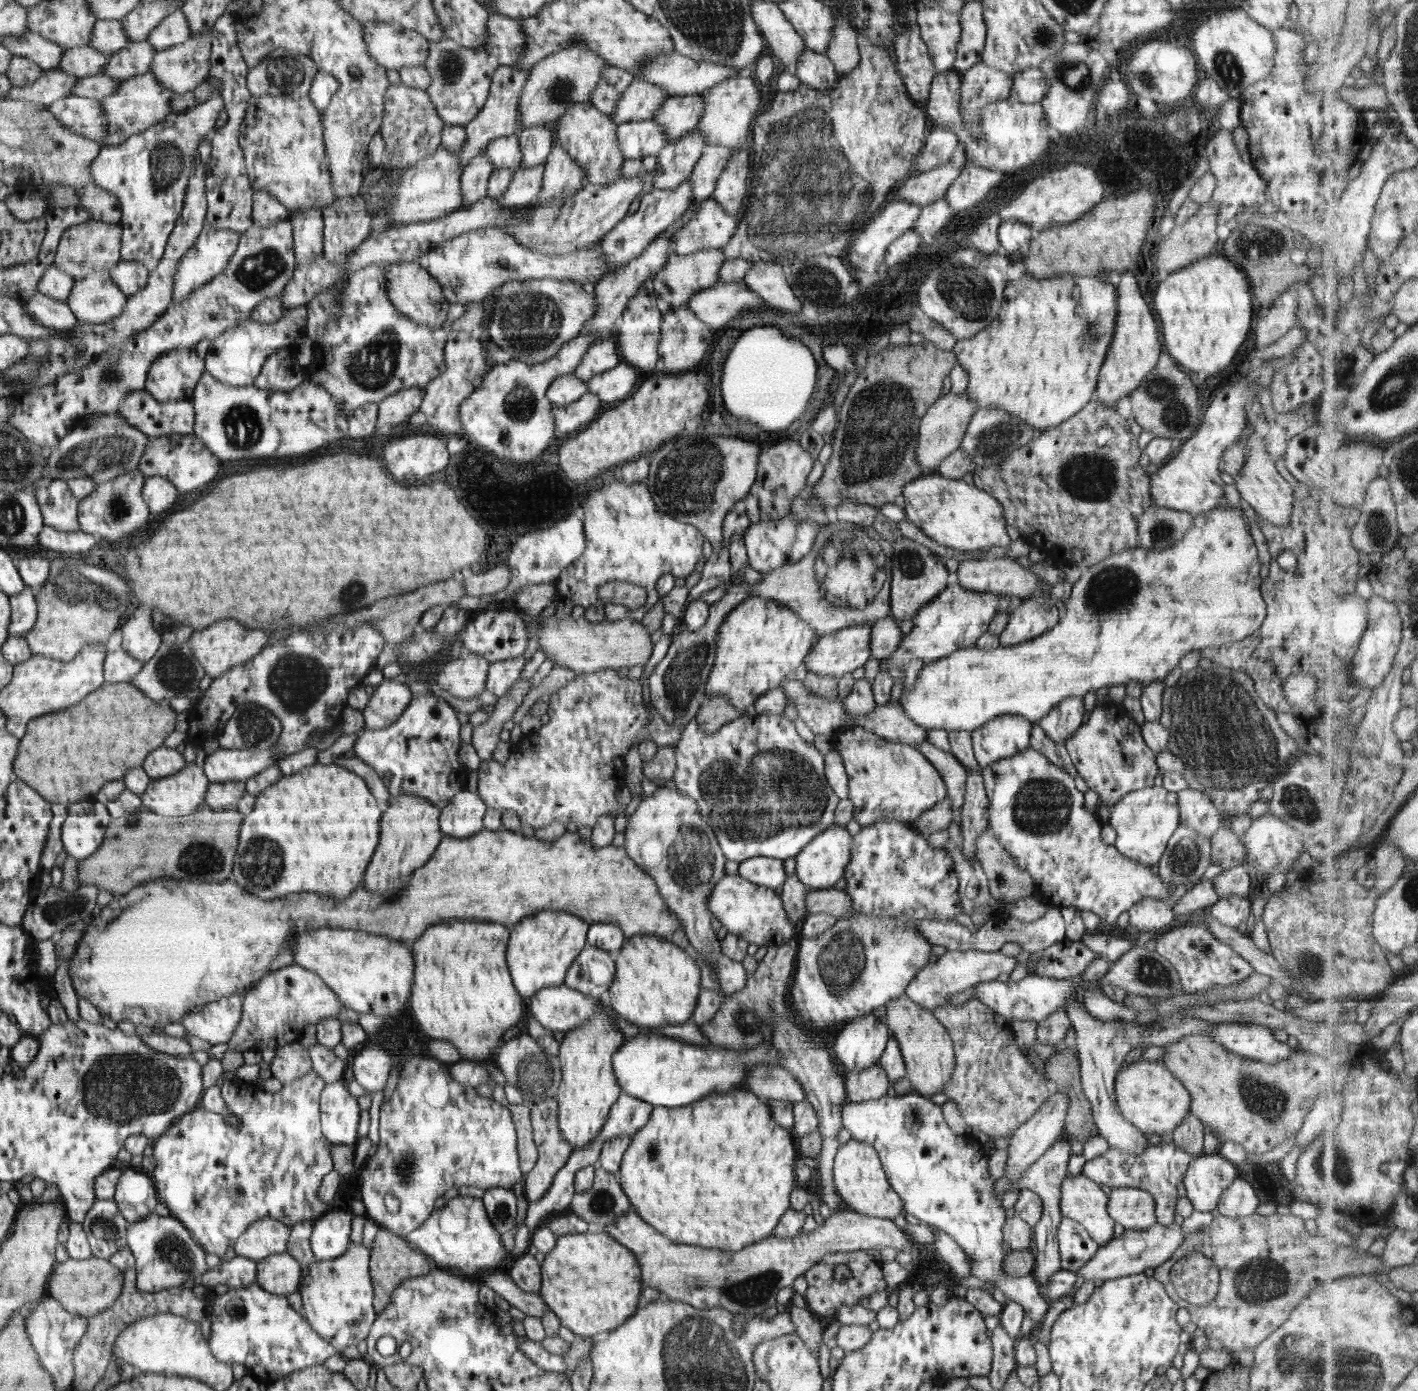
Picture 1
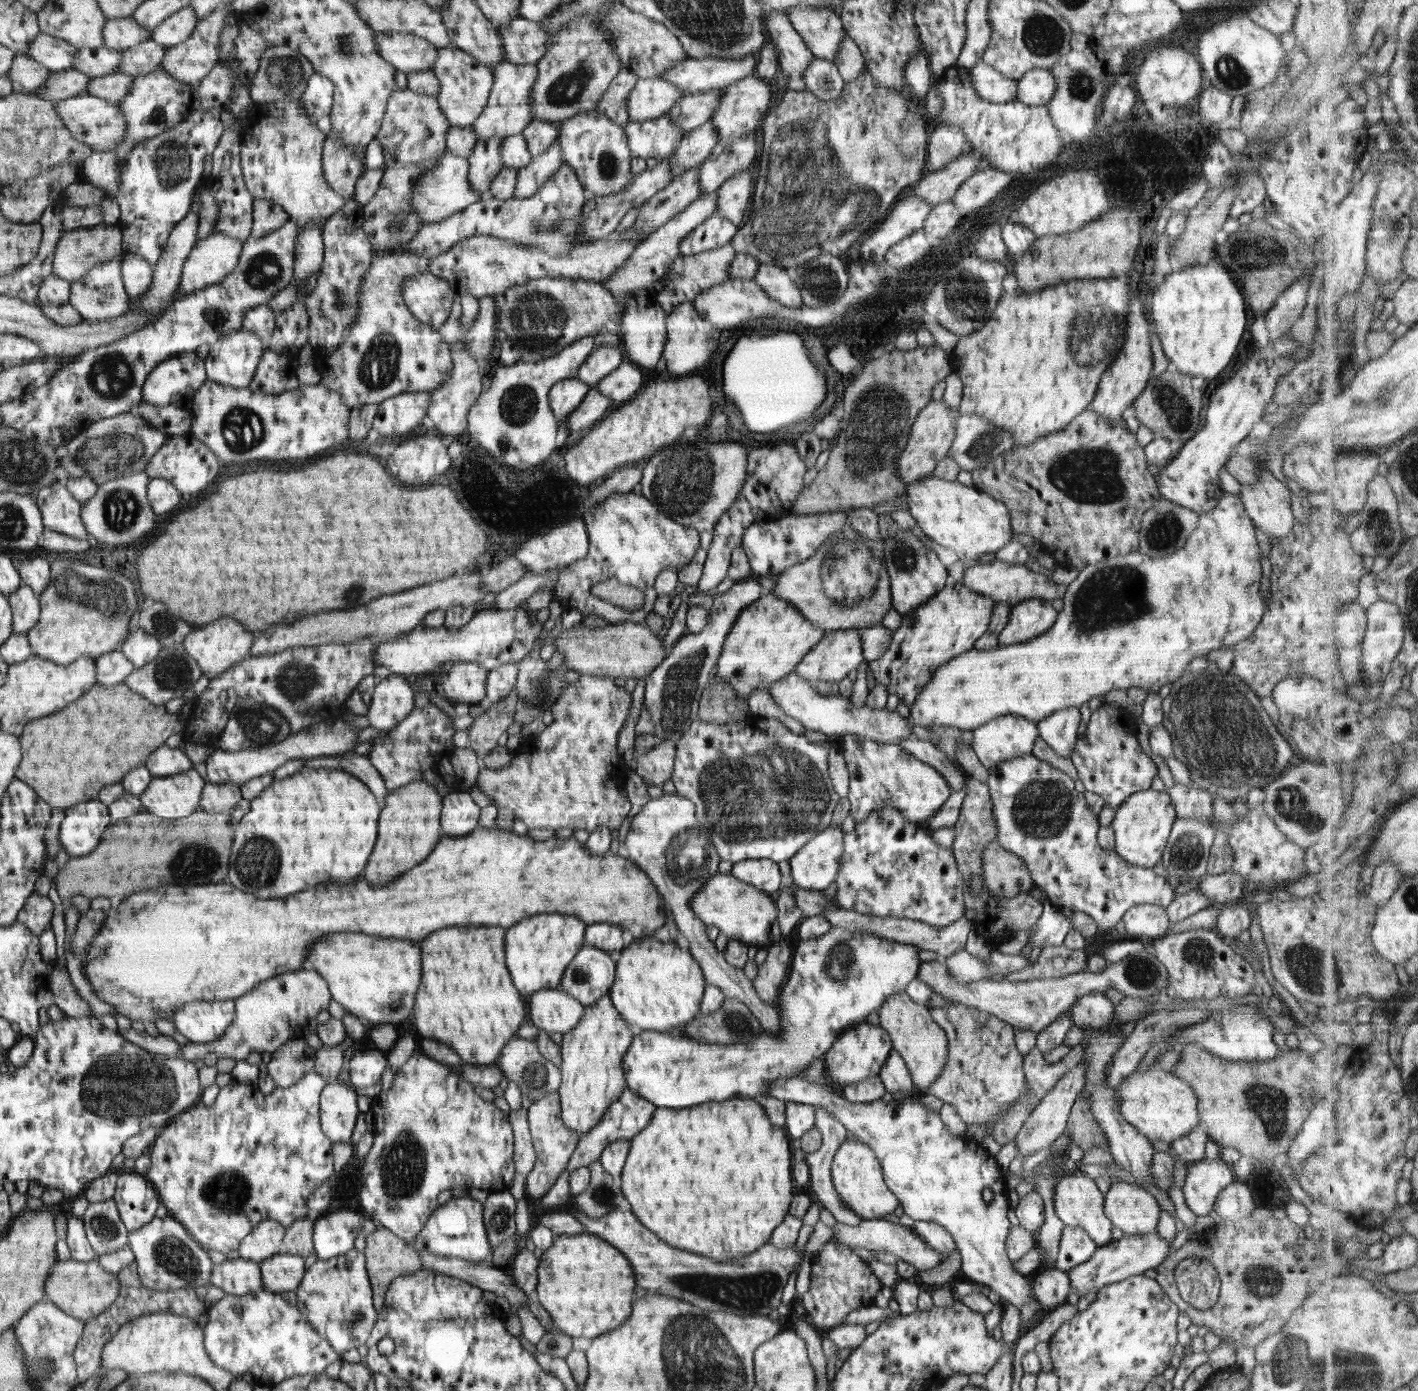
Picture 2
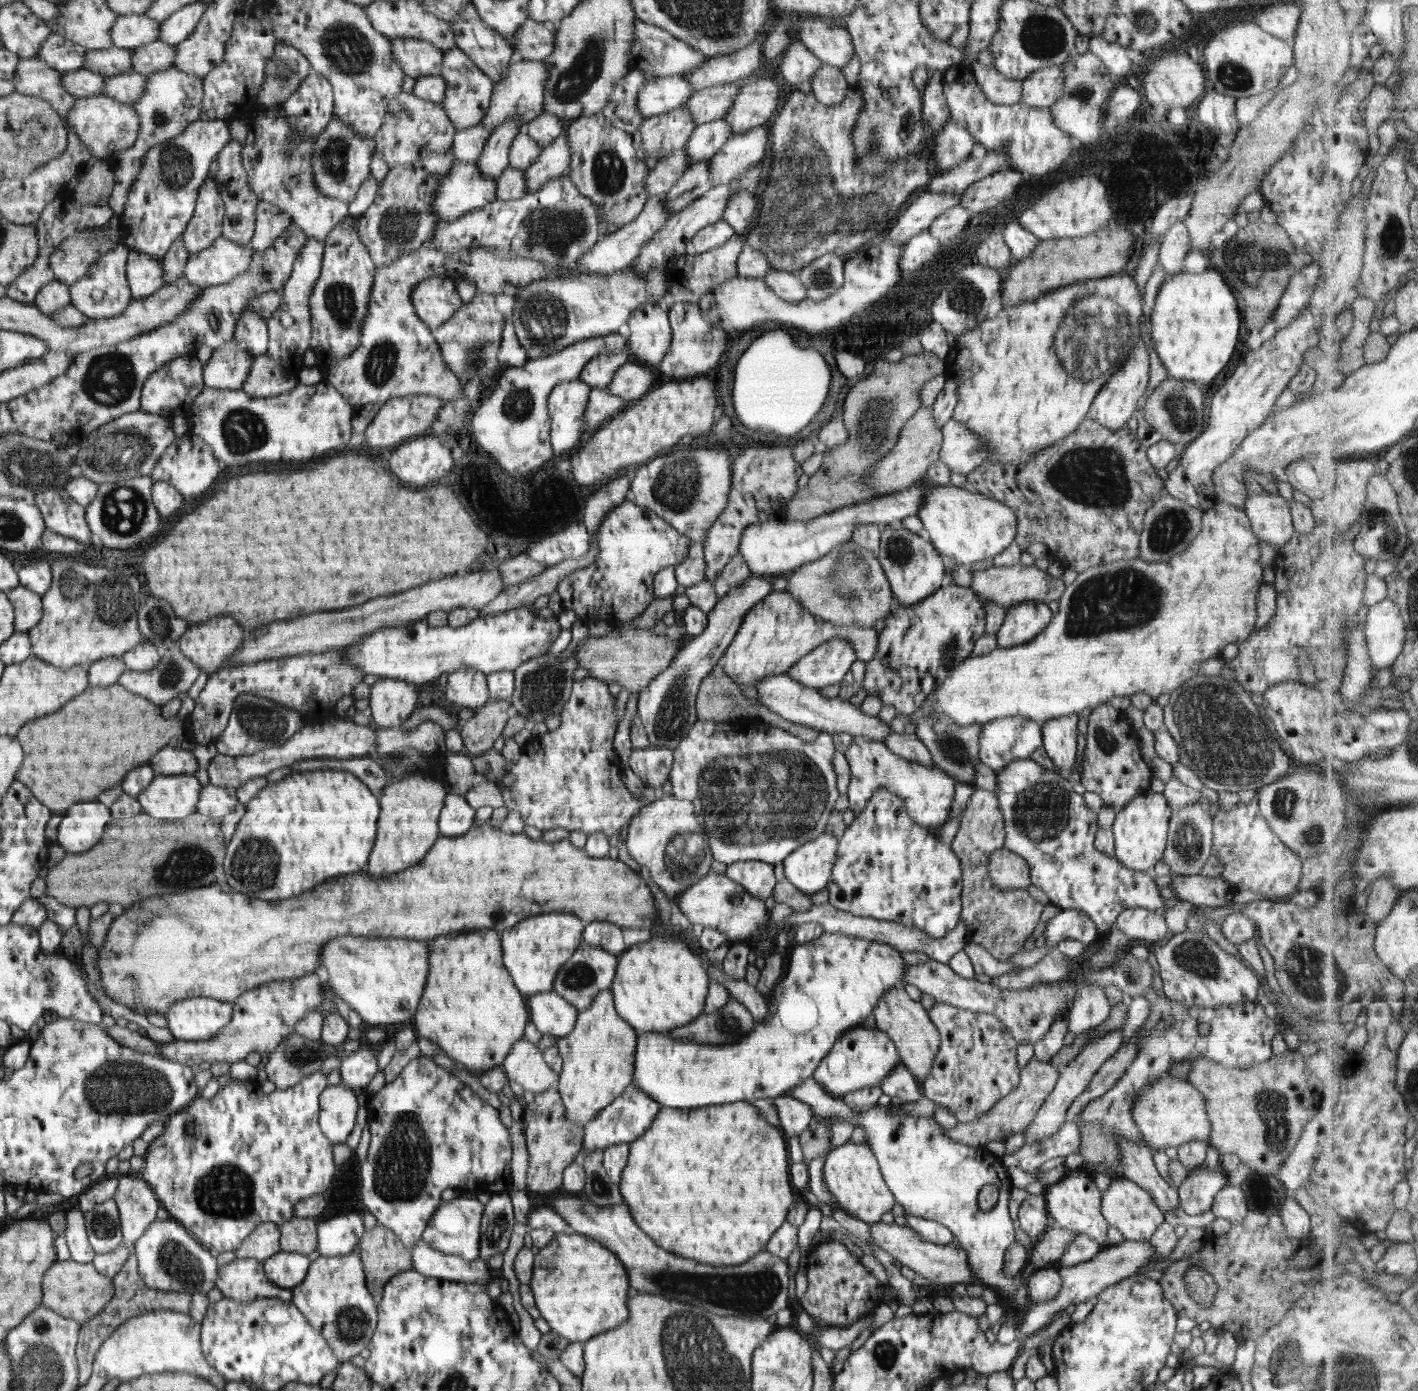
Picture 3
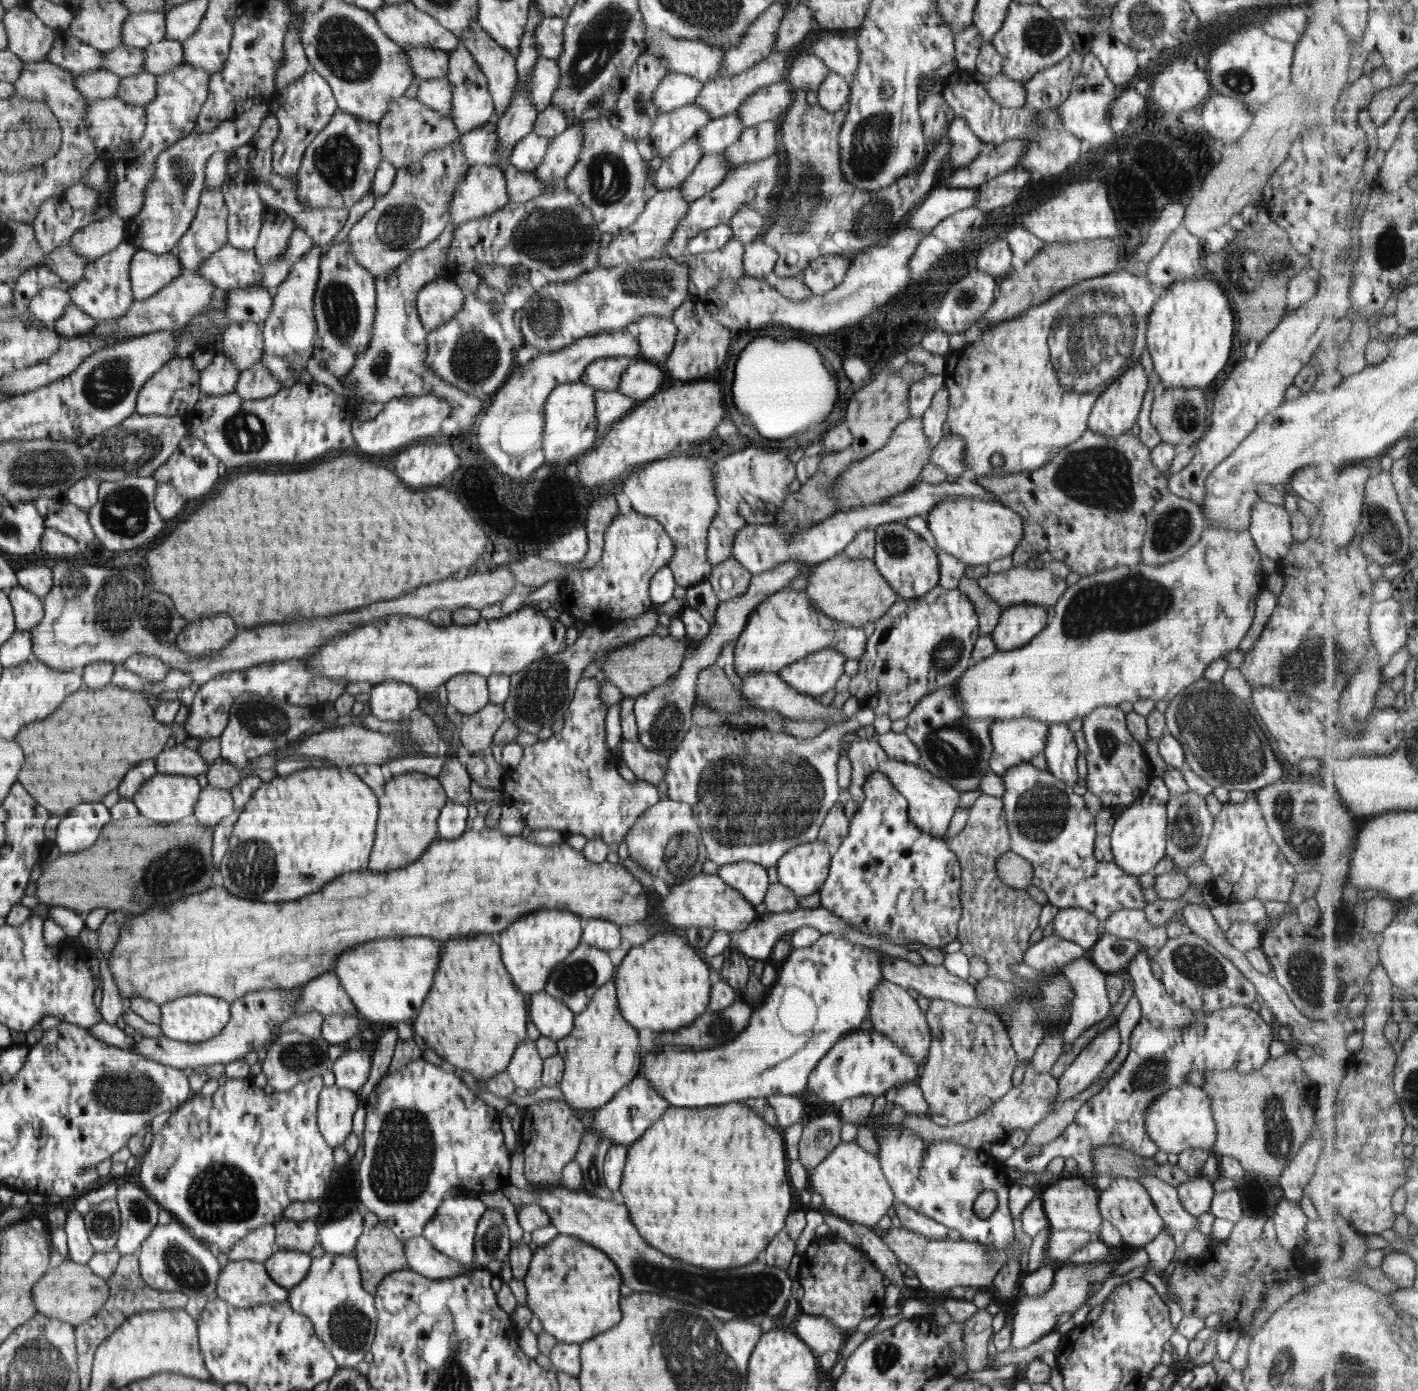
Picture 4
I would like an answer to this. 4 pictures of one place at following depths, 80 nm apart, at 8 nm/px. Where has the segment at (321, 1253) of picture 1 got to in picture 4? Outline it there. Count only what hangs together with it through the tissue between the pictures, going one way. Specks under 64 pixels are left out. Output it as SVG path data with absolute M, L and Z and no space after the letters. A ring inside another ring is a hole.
M362 1210L350 1213L343 1219L321 1224L319 1235L325 1253L349 1255L364 1232Z

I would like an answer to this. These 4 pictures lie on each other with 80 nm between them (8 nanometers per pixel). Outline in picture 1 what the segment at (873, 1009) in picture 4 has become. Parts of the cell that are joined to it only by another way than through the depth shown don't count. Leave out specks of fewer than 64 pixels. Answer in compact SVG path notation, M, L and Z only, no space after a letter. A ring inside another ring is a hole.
M904 996L894 999L886 1005L886 1025L892 1037L898 1042L905 1062L905 1076L911 1082L915 1094L931 1097L943 1093L943 1086L950 1080L956 1064L956 1053L949 1032L932 1015Z

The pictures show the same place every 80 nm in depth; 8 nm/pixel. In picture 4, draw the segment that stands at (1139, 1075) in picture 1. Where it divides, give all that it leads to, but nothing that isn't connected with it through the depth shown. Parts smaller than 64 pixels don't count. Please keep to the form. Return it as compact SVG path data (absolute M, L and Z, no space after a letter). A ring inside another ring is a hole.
M1186 1082L1171 1088L1161 1094L1150 1105L1146 1112L1146 1132L1158 1146L1167 1154L1179 1155L1187 1148L1201 1148L1206 1152L1213 1153L1216 1142L1216 1122L1212 1118L1212 1103L1208 1093L1202 1088Z

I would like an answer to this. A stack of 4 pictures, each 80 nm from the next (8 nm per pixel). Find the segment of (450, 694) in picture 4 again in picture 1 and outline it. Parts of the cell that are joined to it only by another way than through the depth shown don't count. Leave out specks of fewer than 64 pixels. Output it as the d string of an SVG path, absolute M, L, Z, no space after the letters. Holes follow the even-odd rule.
M463 652L438 671L438 684L452 696L476 698L485 691L489 678L489 661L475 652Z

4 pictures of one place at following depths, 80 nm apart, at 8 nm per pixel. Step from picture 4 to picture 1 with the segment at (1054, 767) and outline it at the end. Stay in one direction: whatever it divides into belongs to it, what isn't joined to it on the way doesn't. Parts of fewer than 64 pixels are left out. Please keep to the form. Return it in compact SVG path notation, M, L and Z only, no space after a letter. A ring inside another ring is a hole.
M1069 696L1054 707L1037 724L1045 730L1050 740L1064 745L1066 740L1082 726L1084 718L1084 701L1079 696Z

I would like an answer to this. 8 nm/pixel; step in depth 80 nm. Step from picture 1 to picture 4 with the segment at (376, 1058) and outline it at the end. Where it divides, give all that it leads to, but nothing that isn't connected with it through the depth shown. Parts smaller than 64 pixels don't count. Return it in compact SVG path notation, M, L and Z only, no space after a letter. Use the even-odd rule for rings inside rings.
M362 1049L345 1051L342 1056L329 1065L329 1069L334 1073L335 1085L338 1088L359 1092L370 1076L370 1068L372 1068L370 1052L365 1052Z

